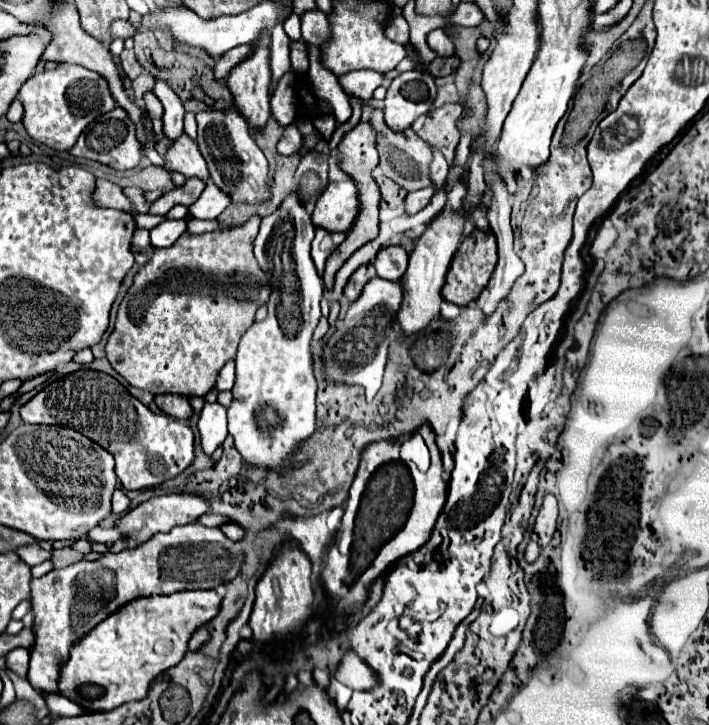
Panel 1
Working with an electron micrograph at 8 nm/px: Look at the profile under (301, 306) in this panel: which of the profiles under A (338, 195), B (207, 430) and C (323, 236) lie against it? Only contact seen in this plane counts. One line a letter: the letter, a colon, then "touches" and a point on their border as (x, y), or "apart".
A: touches (311, 220)
B: touches (227, 421)
C: touches (311, 255)

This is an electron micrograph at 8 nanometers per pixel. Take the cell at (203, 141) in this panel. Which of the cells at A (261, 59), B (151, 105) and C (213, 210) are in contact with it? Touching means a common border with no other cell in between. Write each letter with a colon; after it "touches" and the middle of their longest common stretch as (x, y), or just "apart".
A: touches (243, 116)
B: apart
C: touches (221, 189)

